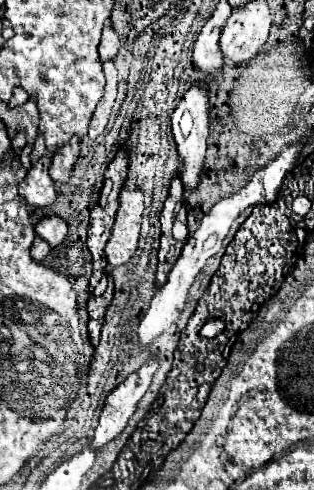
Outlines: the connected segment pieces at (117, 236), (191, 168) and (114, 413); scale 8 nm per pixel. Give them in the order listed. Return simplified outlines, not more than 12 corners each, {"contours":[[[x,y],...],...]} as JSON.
{"contours":[[[121,189],[107,263],[127,263],[145,210],[141,189]],[[191,87],[171,117],[185,191],[201,183],[209,135],[205,87]],[[157,363],[109,393],[91,441],[95,453],[125,429]]]}

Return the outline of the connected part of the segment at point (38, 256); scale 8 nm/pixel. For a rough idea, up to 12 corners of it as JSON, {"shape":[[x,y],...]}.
{"shape":[[35,237],[31,259],[43,261],[49,253],[49,245]]}

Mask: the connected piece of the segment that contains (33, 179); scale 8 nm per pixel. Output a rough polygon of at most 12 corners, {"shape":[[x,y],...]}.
{"shape":[[41,157],[19,183],[27,205],[43,209],[57,199],[49,157]]}

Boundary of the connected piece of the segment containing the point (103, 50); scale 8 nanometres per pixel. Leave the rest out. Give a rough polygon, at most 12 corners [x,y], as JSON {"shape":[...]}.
{"shape":[[111,27],[99,43],[101,61],[109,61],[119,51],[119,39]]}

